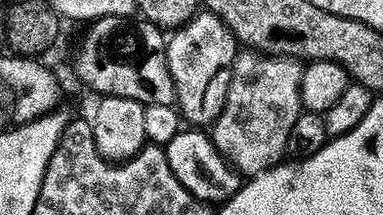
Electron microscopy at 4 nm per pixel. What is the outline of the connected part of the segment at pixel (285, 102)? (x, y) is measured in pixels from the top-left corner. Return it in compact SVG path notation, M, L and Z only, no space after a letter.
M251 50L237 55L226 106L222 106L222 114L211 125L210 135L214 146L241 177L251 178L270 170L288 156L290 129L302 110L300 83L303 73L301 61L291 56L270 56Z

